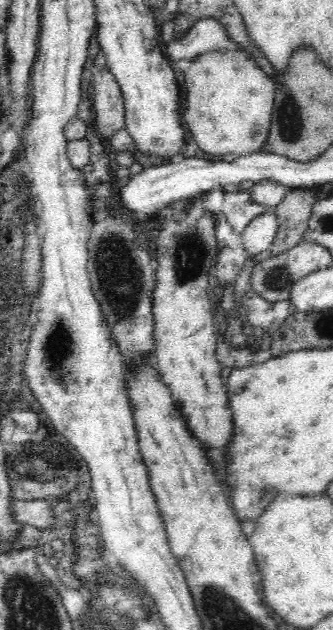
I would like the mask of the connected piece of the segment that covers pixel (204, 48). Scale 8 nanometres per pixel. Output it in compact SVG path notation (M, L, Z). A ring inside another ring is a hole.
M203 16L195 20L183 35L174 37L167 43L170 59L184 66L191 58L203 52L239 49L228 39L221 22L211 16Z

